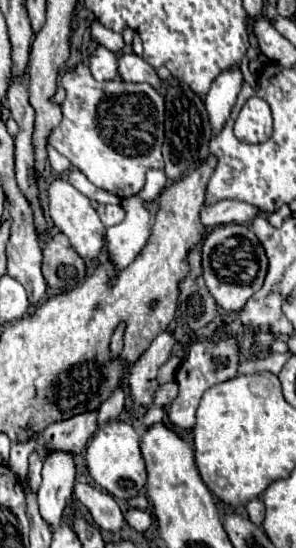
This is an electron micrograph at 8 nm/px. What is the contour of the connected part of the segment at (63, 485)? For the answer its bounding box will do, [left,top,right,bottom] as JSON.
[38,453,74,525]

